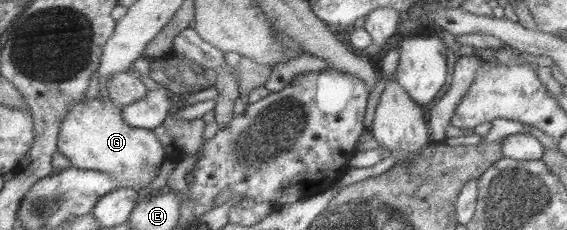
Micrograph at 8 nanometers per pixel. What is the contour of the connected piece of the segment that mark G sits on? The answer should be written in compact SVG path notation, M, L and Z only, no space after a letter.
M85 99L66 117L60 136L60 152L67 155L75 167L112 174L121 181L121 188L147 189L158 176L163 161L169 159L157 133L129 125L124 119L124 106L111 100Z

